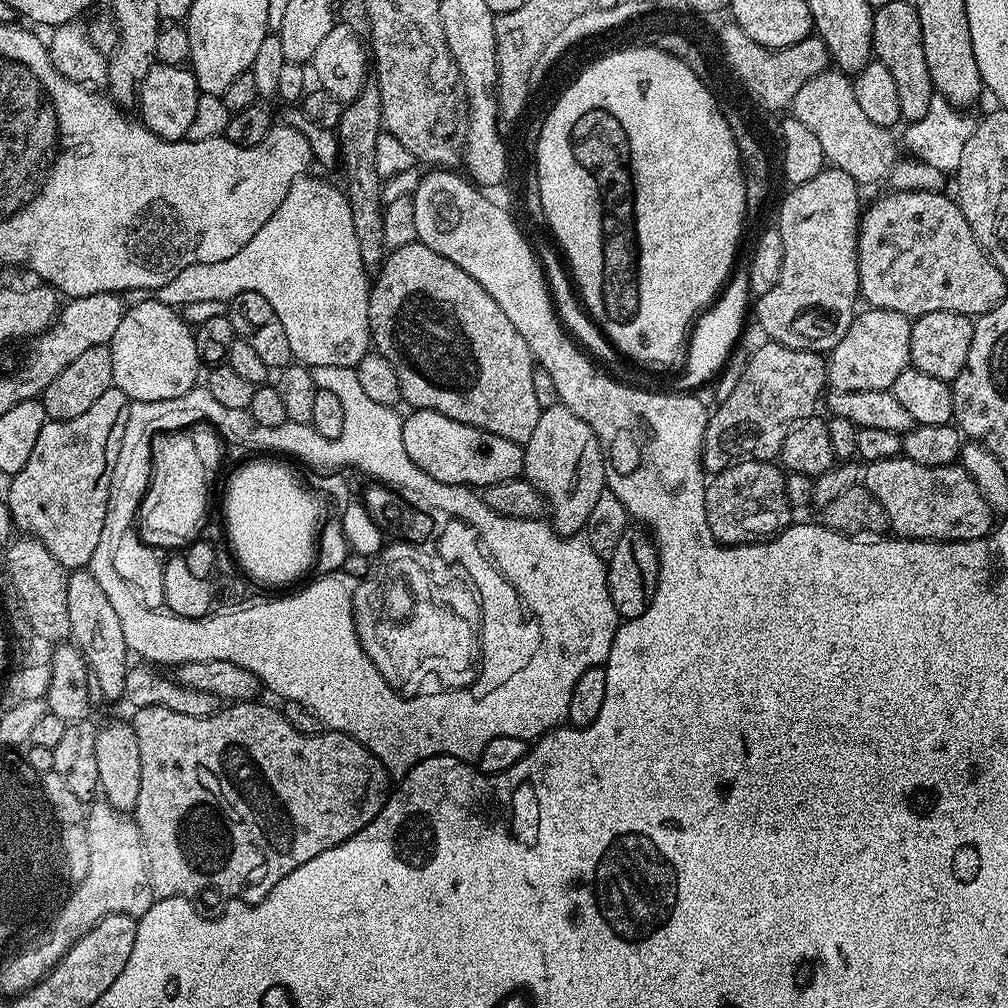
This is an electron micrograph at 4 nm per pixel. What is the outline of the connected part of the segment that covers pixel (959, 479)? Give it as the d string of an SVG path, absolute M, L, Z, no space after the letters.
M903 454L884 458L882 462L863 465L862 487L882 502L891 531L905 540L977 540L989 535L994 528L994 513L986 498L982 498L978 486L974 486L970 474L959 463L918 466L918 462L910 462Z

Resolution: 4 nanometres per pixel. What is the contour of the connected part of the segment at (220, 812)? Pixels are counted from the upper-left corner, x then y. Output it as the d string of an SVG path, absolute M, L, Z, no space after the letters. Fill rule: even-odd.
M232 702L227 706L221 707L220 711L215 716L207 716L206 718L190 718L190 714L178 714L174 710L166 710L162 706L150 706L149 708L139 709L135 713L136 717L131 717L130 723L134 728L134 733L138 736L139 745L139 757L141 758L141 786L138 791L137 804L134 809L134 819L138 830L140 831L140 837L142 838L142 846L144 848L144 857L148 863L148 881L152 887L153 893L157 897L161 896L184 896L190 894L190 901L195 901L200 898L203 892L217 892L220 896L225 898L231 898L233 894L238 894L238 902L244 904L256 904L258 901L266 898L268 894L274 890L274 886L278 886L282 882L282 878L286 878L292 870L298 870L298 866L302 866L302 862L310 862L310 858L318 858L318 854L322 854L322 850L330 850L334 846L338 846L342 842L346 842L354 834L358 834L358 830L362 830L370 822L374 822L374 818L382 810L382 806L388 801L390 795L390 773L385 768L384 763L378 759L374 754L370 754L370 750L366 750L366 746L362 746L354 738L350 738L346 734L341 732L333 732L331 730L325 730L320 733L319 736L307 736L302 734L298 730L294 730L294 726L290 726L290 722L286 722L283 711L271 708L268 704L260 704L261 702ZM178 828L184 828L184 834L186 834L186 852L184 852L184 858L182 858L182 846L178 842Z

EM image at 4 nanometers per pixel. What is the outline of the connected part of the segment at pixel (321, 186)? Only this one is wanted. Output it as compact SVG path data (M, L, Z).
M305 174L296 179L294 186L290 186L290 194L286 194L286 198L282 198L282 206L278 206L278 210L274 210L274 214L270 214L270 222L266 222L266 226L262 226L262 230L258 230L258 234L254 234L254 238L250 238L250 242L246 242L246 246L242 246L242 250L238 250L238 254L234 254L234 258L222 258L222 262L202 262L194 266L186 266L186 270L174 274L174 278L170 278L170 282L166 282L166 286L155 289L154 299L160 303L166 303L174 309L179 309L181 306L196 302L210 302L211 300L231 302L235 296L243 292L262 294L262 298L266 298L266 302L270 302L270 306L274 306L274 314L278 314L278 319L286 329L286 338L290 338L293 361L312 370L323 370L326 366L355 368L357 362L370 351L370 333L368 331L370 275L364 269L362 255L359 253L359 238L355 234L351 204L347 196L340 188L336 189L330 181L319 180L318 177L312 175Z

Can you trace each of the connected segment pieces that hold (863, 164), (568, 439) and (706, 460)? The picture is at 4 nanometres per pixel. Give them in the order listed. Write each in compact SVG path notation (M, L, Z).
M829 70L810 78L790 106L791 115L802 126L814 130L822 145L822 154L831 167L846 170L861 186L887 181L898 163L898 140L887 128L876 125L862 110L858 98L854 98L852 80L839 70Z
M557 402L541 411L538 426L534 426L534 434L523 450L523 475L543 494L550 516L552 512L552 527L561 536L583 533L598 494L606 491L606 457L594 429Z
M771 342L759 345L748 359L746 370L742 370L742 378L738 378L730 398L719 401L715 405L716 409L711 409L700 455L705 473L715 474L732 464L747 460L775 461L782 450L782 442L786 442L786 434L790 434L790 430L797 428L802 421L813 419L817 415L816 403L819 400L821 403L825 395L827 378L828 366L821 353L794 350L790 346Z

